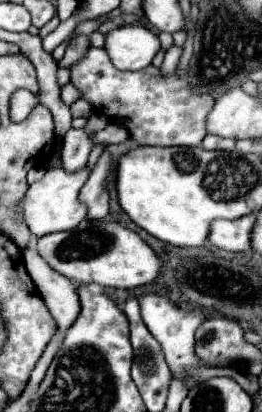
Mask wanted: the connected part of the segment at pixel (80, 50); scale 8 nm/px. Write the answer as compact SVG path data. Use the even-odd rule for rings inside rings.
M88 34L76 36L76 38L70 42L64 58L58 62L58 66L72 66L72 64L76 64L78 58L84 58L84 56L86 56L88 48L90 48L90 36L88 36Z

